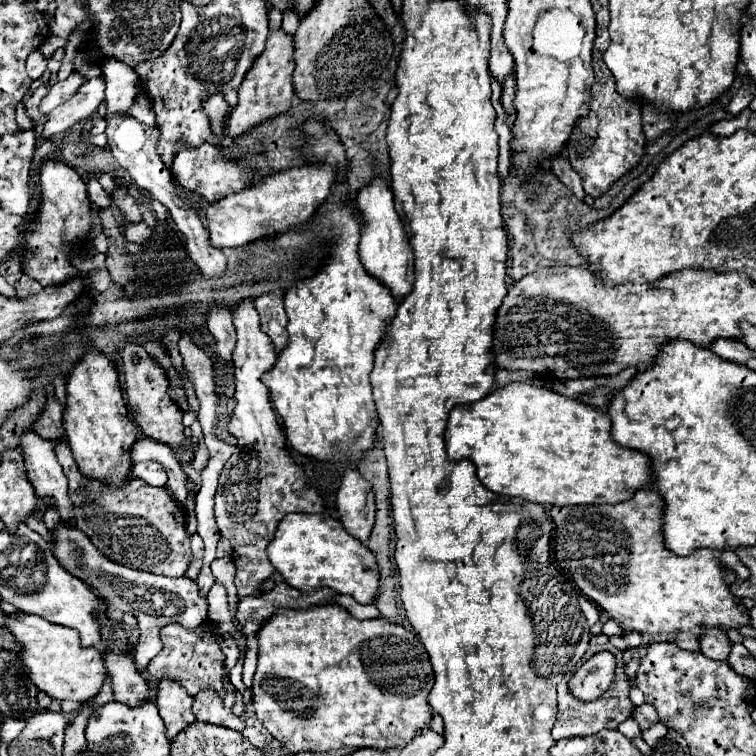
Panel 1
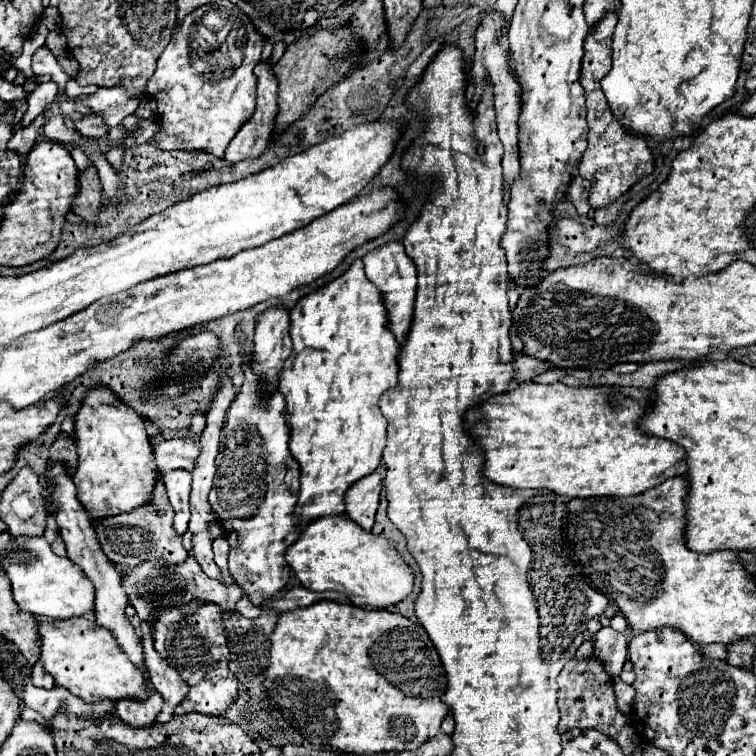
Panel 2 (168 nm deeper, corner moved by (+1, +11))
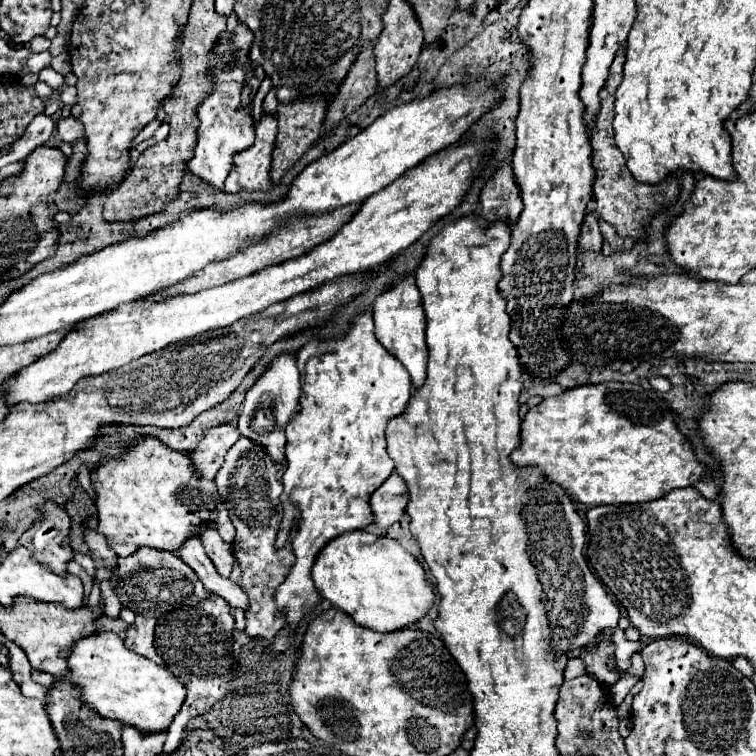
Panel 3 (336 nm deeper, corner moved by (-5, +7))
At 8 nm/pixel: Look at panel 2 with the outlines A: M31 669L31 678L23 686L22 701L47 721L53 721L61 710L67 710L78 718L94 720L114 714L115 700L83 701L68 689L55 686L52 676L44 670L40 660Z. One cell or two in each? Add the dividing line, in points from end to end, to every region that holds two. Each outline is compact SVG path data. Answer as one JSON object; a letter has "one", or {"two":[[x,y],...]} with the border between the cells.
{"A":{"two":[[30,679],[38,687],[49,689],[54,685]]}}

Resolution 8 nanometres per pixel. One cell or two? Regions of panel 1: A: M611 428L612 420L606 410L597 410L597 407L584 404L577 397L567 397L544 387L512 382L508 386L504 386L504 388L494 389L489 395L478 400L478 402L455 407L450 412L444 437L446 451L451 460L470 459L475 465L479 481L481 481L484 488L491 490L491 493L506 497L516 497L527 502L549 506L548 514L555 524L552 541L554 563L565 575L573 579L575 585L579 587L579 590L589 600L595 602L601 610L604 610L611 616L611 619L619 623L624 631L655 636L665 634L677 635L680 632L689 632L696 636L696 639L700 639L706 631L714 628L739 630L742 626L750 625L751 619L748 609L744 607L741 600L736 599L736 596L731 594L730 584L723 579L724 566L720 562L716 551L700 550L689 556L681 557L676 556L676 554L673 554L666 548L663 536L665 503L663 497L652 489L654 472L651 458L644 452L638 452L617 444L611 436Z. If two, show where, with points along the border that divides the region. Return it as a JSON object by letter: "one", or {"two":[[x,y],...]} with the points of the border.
{"A":{"two":[[651,487],[647,486],[639,489],[629,499],[615,503],[549,506]]}}

